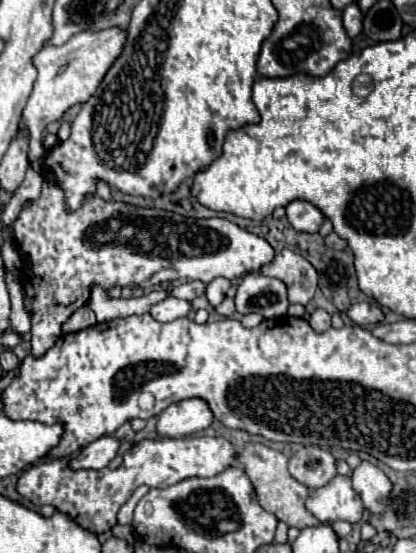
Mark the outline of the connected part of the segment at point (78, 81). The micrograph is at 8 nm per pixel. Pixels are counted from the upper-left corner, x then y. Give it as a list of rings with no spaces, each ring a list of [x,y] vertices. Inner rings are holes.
[[[110,27],[110,29],[102,29],[102,31],[80,31],[76,35],[72,35],[72,39],[60,47],[54,45],[46,45],[36,57],[36,69],[38,69],[38,79],[34,83],[34,91],[24,107],[18,131],[28,131],[30,135],[30,161],[40,159],[44,155],[42,143],[40,143],[40,133],[44,131],[44,127],[52,121],[60,121],[62,115],[78,103],[86,103],[94,91],[98,89],[98,85],[102,83],[104,75],[108,73],[108,69],[114,65],[114,61],[122,55],[124,45],[126,45],[126,31],[120,27]],[[60,65],[68,65],[66,71],[58,73]]]

